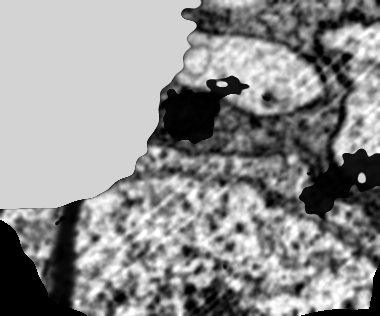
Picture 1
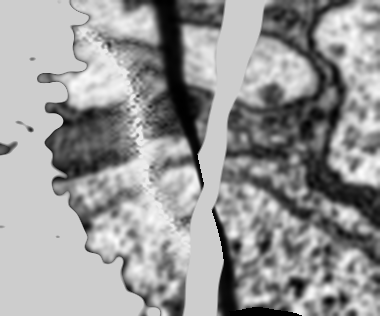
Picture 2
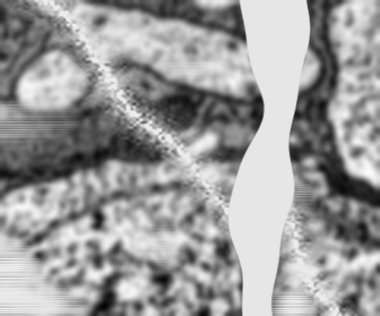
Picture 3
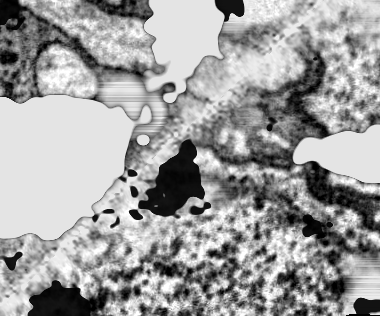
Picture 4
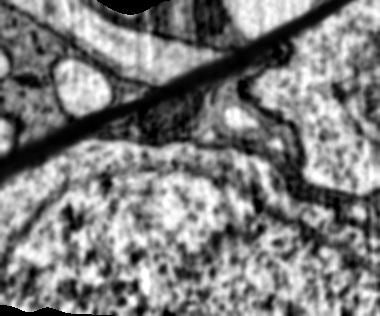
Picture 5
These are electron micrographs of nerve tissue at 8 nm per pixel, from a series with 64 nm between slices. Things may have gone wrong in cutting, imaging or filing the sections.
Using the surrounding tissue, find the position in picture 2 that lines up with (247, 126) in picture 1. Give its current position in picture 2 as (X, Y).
(251, 121)

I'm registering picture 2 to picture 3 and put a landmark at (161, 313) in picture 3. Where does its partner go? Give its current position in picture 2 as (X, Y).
(171, 308)

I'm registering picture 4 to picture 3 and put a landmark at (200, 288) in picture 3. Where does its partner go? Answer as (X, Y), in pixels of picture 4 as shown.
(209, 274)

